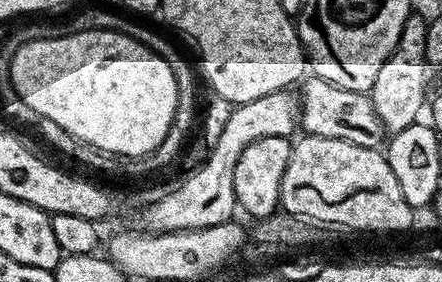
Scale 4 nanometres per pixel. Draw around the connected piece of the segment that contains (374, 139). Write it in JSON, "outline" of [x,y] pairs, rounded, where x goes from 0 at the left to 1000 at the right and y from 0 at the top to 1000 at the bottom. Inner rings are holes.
{"outline":[[[715,273],[688,284],[676,323],[676,450],[690,479],[749,486],[767,500],[794,500],[794,514],[824,521],[864,518],[876,468],[848,401],[848,372],[824,323],[776,316]],[[690,309],[690,312],[688,312]],[[862,489],[864,507],[862,507]]]}

